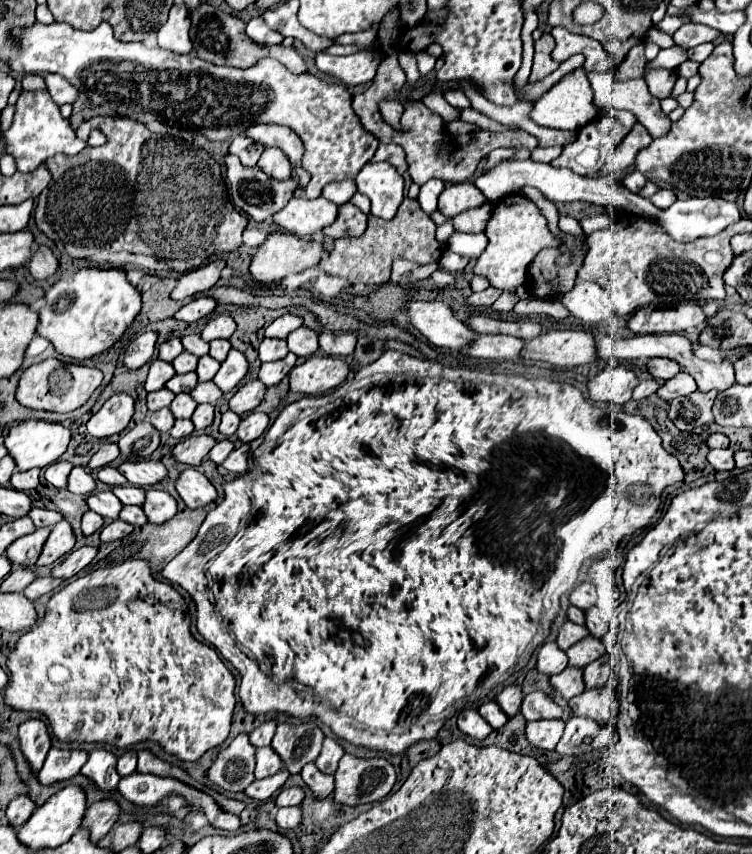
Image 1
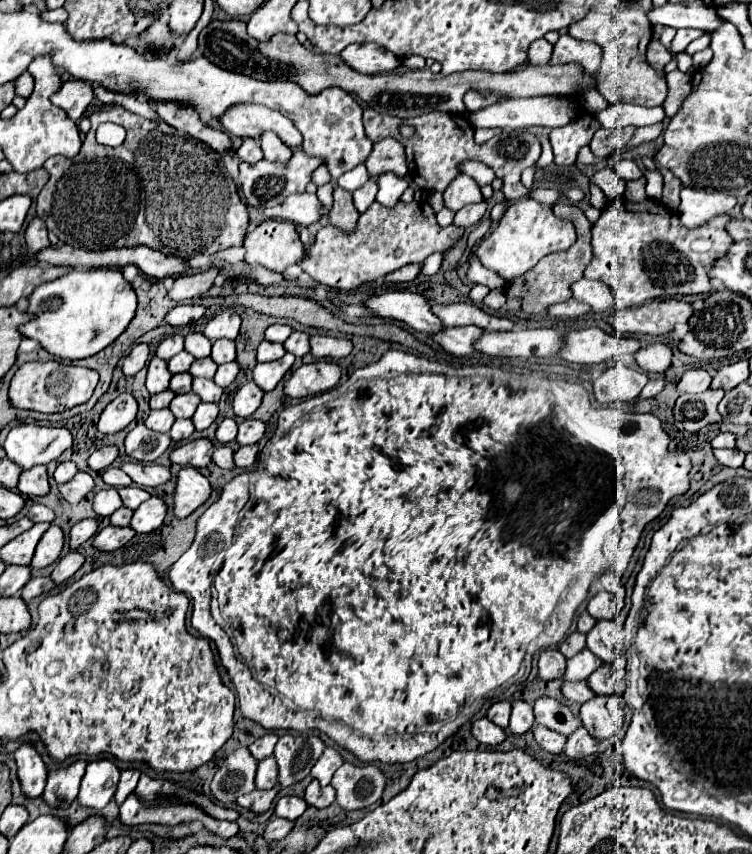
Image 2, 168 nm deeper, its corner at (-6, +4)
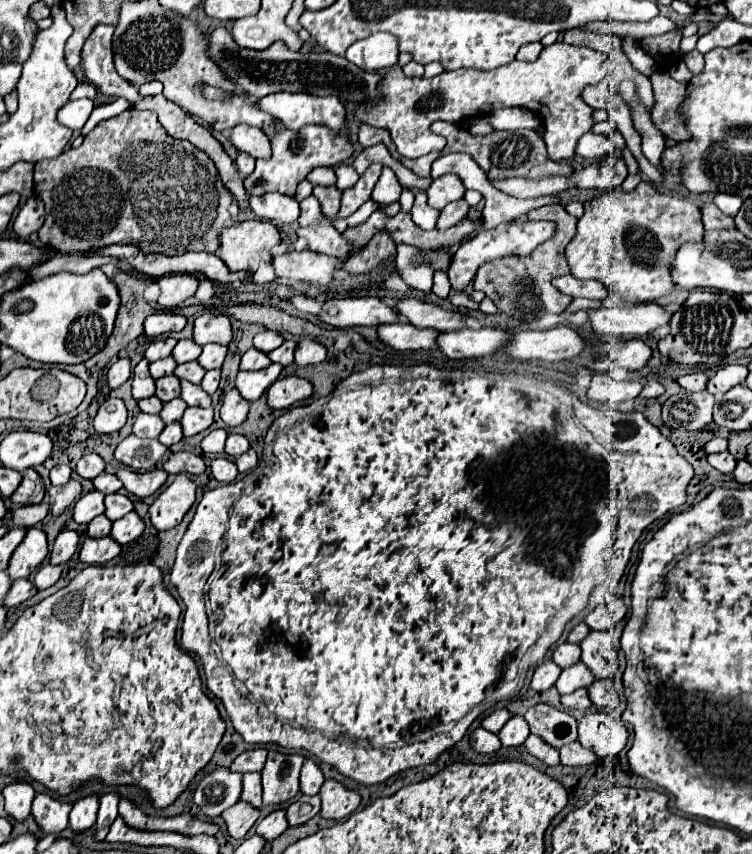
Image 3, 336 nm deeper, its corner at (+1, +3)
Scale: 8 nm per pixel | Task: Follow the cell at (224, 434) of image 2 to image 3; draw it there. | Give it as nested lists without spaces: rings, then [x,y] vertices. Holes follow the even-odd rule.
[[[216,428],[212,430],[204,440],[202,440],[202,450],[206,454],[224,454],[224,444],[226,444],[226,438],[228,438],[228,432],[222,430],[222,428]]]

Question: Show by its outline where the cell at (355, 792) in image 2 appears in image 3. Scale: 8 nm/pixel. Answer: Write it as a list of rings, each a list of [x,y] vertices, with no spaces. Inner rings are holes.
[[[328,778],[322,784],[320,796],[322,796],[320,816],[322,818],[334,818],[334,820],[348,818],[362,802],[362,796],[358,790],[350,790],[334,778]]]

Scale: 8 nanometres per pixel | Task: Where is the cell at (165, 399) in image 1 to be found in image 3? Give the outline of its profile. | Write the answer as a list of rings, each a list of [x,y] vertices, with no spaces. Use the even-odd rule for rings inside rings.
[[[156,396],[138,400],[138,406],[142,412],[148,412],[148,414],[160,414],[160,410],[162,410],[162,402]]]

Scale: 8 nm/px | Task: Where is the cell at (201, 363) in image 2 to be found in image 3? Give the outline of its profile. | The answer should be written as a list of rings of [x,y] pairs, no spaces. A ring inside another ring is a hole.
[[[194,360],[194,362],[184,362],[184,364],[180,364],[180,366],[174,370],[174,374],[176,374],[180,380],[190,380],[190,382],[194,382],[194,384],[200,384],[202,378],[204,378],[204,374],[206,374],[206,370]]]

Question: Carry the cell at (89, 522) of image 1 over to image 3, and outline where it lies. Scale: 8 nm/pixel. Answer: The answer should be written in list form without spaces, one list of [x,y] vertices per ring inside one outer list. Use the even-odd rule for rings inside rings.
[[[62,530],[54,542],[52,554],[50,554],[50,562],[52,564],[64,564],[72,558],[72,554],[78,548],[78,538],[80,534],[76,530]]]

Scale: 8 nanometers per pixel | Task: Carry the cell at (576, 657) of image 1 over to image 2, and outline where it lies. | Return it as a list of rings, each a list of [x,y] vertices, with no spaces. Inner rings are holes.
[[[583,649],[575,657],[567,661],[567,671],[565,671],[565,681],[585,681],[595,669],[603,665],[589,649]]]

